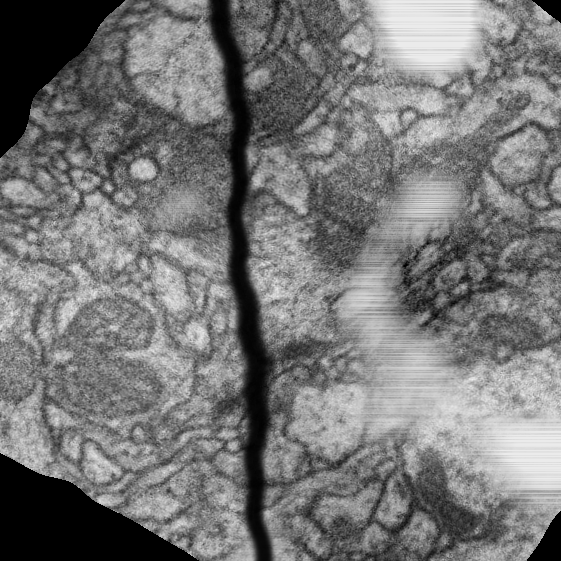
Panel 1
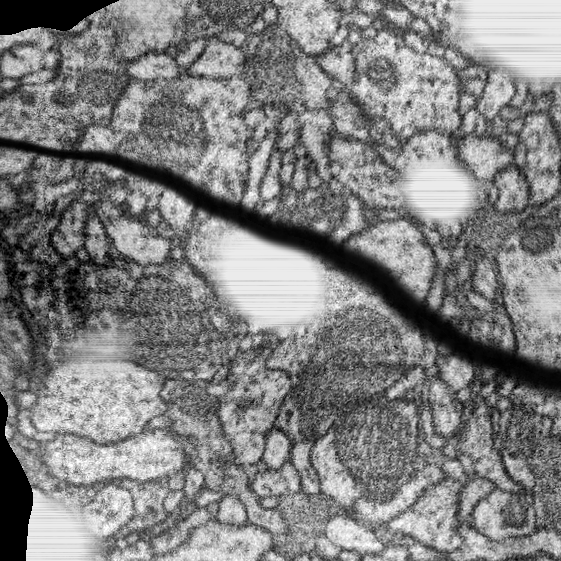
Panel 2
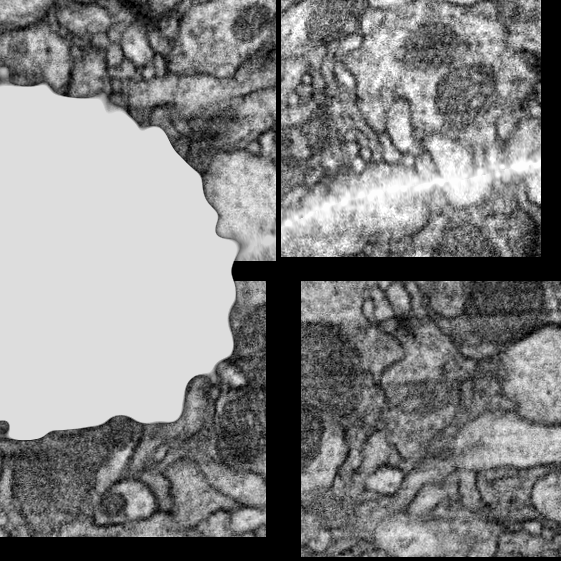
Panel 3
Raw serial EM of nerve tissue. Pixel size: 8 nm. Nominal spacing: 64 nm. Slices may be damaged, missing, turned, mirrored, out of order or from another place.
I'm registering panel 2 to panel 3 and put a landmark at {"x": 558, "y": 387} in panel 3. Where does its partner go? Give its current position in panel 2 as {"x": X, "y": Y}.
{"x": 108, "y": 412}

